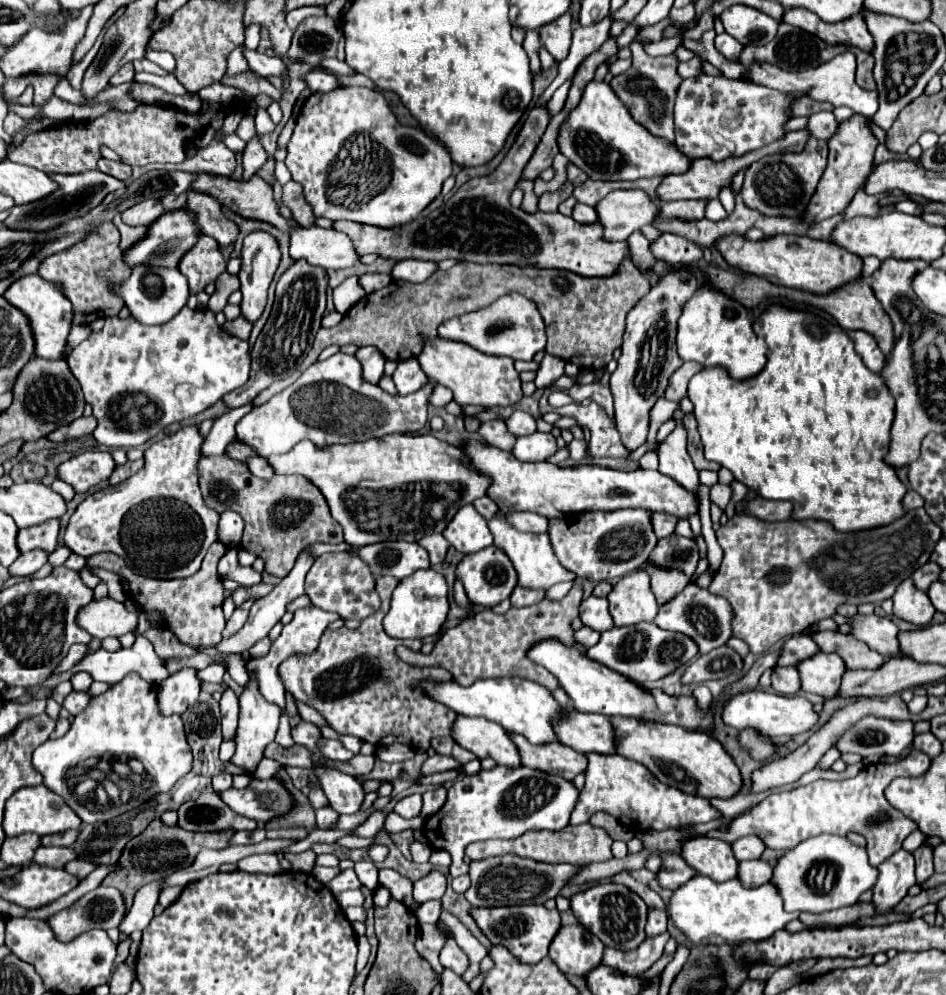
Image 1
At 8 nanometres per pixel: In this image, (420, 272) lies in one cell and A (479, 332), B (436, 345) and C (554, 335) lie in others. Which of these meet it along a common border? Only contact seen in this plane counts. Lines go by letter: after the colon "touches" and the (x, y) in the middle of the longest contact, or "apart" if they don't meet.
A: apart
B: apart
C: touches (413, 281)

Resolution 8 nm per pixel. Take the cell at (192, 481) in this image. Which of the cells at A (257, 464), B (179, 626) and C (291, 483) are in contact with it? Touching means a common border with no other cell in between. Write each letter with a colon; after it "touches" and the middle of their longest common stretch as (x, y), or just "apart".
A: apart
B: touches (147, 575)
C: touches (201, 491)

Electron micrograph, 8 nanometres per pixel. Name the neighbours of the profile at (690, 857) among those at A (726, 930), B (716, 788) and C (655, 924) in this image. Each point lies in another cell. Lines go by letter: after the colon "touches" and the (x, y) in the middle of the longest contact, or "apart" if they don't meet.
A: touches (713, 879)
B: apart
C: apart

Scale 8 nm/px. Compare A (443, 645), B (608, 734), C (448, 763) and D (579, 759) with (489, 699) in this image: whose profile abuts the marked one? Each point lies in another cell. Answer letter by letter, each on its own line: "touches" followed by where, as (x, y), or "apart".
A: touches (505, 676)
B: touches (557, 721)
C: apart
D: touches (530, 742)

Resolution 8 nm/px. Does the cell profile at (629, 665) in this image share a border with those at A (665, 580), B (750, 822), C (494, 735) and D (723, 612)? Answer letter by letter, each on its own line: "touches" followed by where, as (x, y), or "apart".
A: apart
B: apart
C: apart
D: touches (680, 633)

